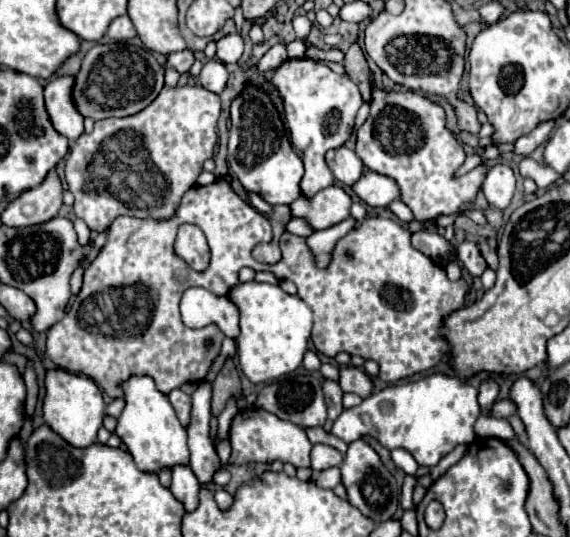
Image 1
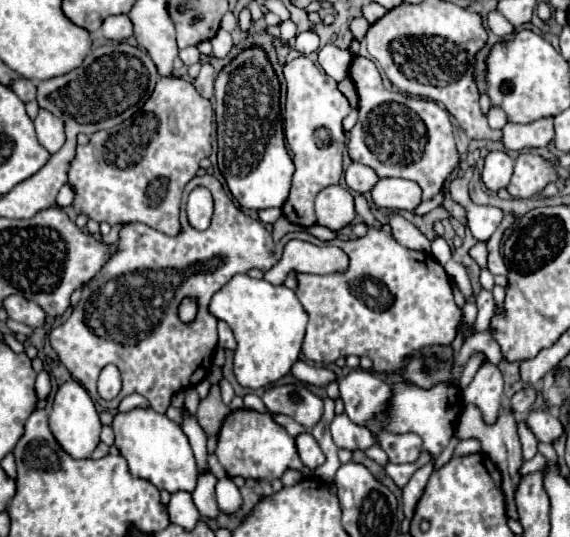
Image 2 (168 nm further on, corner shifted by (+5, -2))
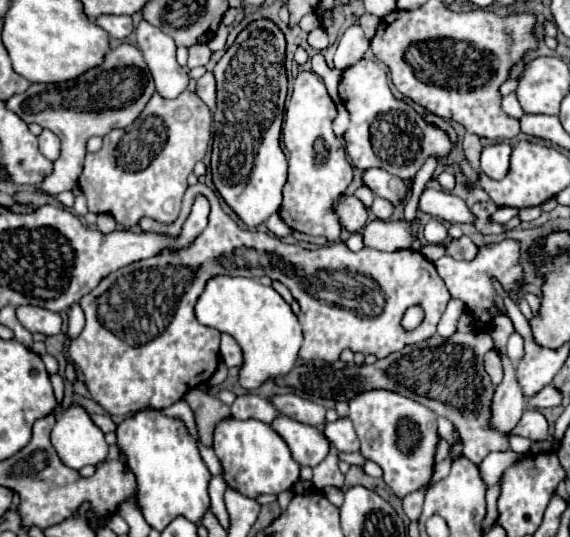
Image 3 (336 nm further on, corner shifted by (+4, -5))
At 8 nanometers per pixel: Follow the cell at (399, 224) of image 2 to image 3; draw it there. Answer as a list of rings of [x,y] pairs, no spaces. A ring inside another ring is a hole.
[[[375,197],[375,199],[373,199],[373,205],[371,205],[369,209],[371,209],[371,213],[373,213],[377,219],[383,219],[383,221],[387,221],[387,219],[391,217],[391,213],[393,213],[393,205],[391,205],[389,201],[381,199],[381,197]]]

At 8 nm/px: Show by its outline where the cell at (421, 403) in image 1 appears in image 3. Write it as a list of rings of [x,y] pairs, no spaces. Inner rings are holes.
[[[337,419],[333,423],[325,423],[323,435],[337,451],[347,451],[347,453],[359,451],[359,439],[351,419]]]

